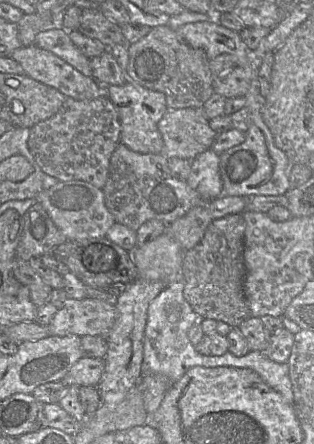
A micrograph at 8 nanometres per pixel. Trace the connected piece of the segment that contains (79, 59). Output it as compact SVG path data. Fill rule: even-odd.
M64 28L40 32L34 45L55 54L83 75L92 77L90 59L73 44L69 31Z

